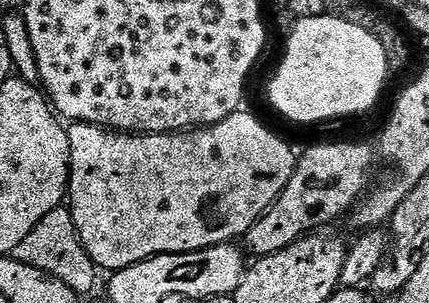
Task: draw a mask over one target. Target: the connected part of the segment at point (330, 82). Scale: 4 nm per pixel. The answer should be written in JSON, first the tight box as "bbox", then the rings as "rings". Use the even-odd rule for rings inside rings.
{"bbox":[269,16,391,122],"rings":[[[326,16],[324,18],[302,18],[296,23],[297,27],[289,34],[289,39],[285,42],[285,55],[281,58],[281,63],[277,66],[277,71],[273,74],[273,79],[269,82],[269,102],[285,118],[290,118],[293,122],[329,122],[332,118],[349,118],[352,114],[365,114],[381,98],[381,93],[385,90],[385,81],[391,75],[391,63],[389,53],[367,32],[362,26],[351,24],[347,20],[336,16]]]}

